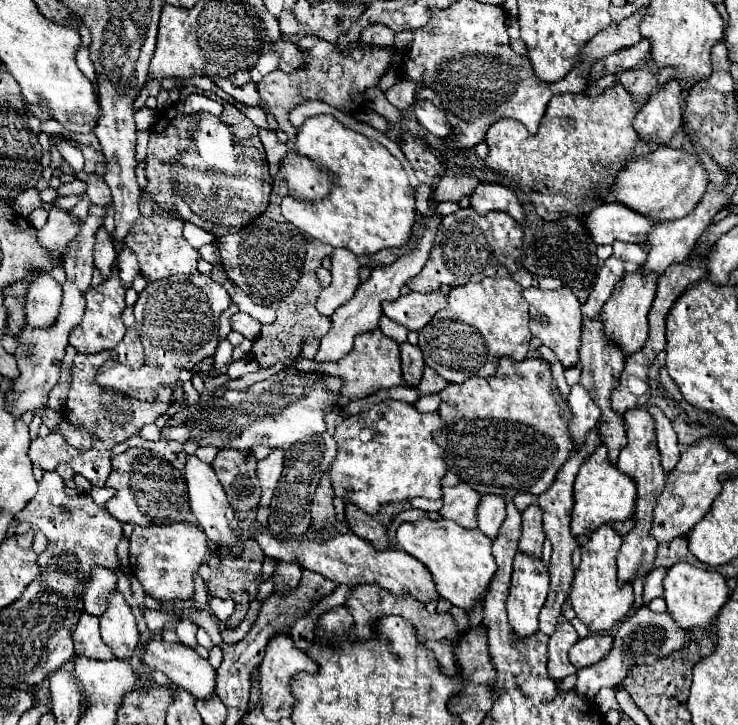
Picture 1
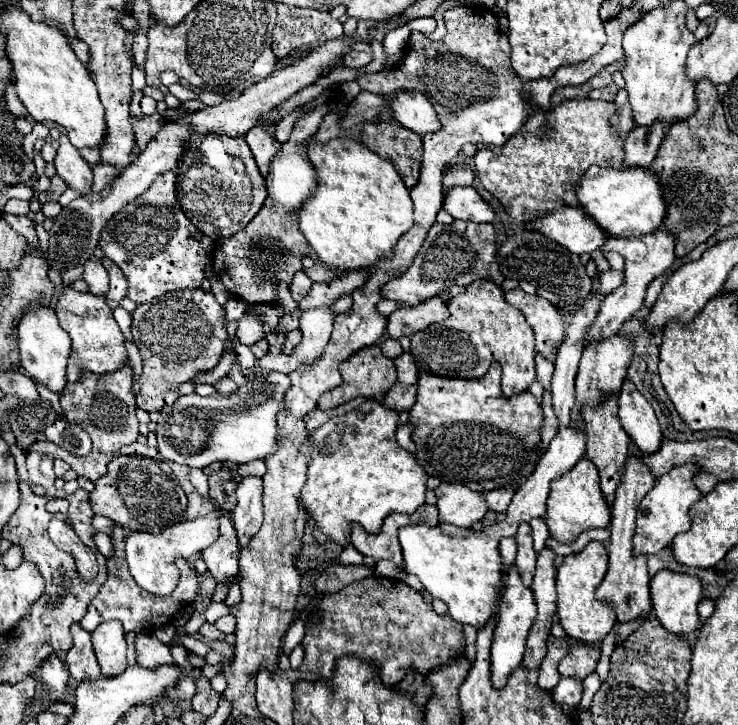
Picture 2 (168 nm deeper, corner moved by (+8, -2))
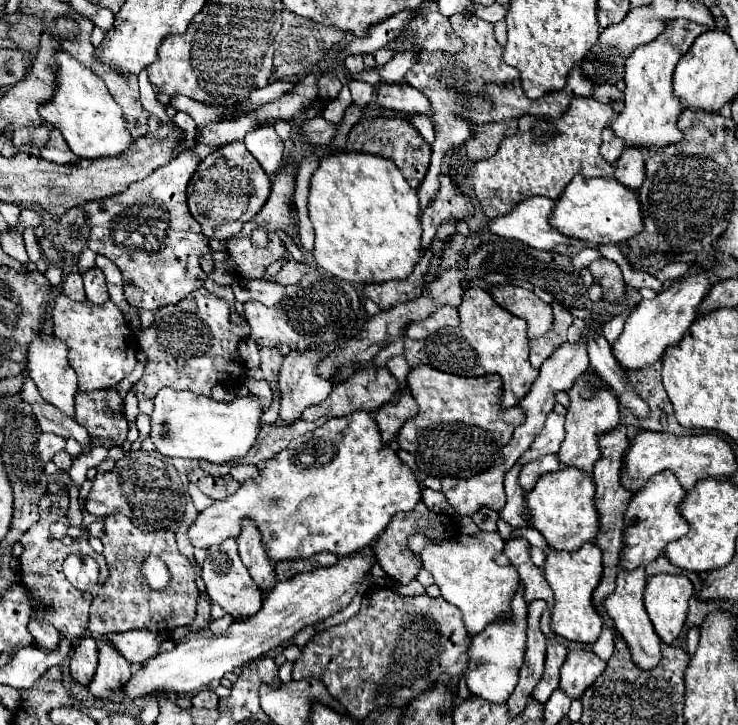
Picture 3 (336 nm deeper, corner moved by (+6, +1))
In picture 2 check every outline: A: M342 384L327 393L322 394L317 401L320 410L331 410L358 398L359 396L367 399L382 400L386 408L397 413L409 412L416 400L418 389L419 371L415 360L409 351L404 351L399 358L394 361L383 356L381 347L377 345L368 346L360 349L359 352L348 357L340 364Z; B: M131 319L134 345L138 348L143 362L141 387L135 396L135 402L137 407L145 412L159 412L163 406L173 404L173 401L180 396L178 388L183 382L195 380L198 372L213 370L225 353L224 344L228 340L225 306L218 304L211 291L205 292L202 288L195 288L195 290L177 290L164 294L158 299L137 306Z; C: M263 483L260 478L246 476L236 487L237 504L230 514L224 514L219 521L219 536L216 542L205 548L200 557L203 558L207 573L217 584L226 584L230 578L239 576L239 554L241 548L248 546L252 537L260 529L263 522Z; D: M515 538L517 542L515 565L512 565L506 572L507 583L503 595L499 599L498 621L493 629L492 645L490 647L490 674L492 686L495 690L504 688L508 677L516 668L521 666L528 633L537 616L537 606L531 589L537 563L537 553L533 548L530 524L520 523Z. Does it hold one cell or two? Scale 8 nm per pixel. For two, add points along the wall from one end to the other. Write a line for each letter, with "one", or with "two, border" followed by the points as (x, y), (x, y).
A: two, border (393, 361), (396, 381), (381, 397), (382, 399)
B: one
C: two, border (230, 514), (235, 531), (240, 548)
D: two, border (515, 564), (521, 581), (530, 587)

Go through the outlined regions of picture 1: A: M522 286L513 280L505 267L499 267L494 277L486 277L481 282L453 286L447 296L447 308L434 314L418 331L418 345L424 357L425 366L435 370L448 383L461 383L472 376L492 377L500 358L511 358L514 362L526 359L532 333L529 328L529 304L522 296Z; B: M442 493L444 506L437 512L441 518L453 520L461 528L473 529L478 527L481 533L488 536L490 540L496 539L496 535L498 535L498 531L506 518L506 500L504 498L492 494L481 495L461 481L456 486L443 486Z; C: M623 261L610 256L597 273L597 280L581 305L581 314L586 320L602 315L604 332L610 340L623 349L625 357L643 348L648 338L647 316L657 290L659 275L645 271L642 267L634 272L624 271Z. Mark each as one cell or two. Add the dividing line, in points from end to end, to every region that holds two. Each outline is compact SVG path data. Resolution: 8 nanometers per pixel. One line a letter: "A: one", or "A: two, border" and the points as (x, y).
A: one
B: two, border (481, 495), (475, 509), (477, 526)
C: two, border (625, 272), (614, 285), (610, 297), (600, 309), (600, 314)

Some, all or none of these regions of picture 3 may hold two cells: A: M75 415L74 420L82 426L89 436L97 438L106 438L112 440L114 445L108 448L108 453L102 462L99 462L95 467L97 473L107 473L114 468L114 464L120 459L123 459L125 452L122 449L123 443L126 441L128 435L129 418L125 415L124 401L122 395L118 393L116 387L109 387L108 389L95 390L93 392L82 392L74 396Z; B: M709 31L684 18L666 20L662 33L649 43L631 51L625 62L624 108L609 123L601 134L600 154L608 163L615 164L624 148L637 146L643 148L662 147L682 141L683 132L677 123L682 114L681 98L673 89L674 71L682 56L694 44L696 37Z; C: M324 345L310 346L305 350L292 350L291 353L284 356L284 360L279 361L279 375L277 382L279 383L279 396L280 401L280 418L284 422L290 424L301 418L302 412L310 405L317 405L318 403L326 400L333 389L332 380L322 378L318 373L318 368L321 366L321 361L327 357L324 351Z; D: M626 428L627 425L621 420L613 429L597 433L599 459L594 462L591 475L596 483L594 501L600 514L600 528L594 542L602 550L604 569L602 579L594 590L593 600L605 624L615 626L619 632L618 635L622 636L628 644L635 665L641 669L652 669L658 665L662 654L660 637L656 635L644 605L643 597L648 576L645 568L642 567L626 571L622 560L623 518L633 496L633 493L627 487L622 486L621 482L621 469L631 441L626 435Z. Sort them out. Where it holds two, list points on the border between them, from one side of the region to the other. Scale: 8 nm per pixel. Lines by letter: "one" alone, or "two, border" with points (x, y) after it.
A: one
B: two, border (609, 125), (622, 139), (625, 147)
C: one
D: two, border (621, 558), (616, 566), (616, 580), (613, 590), (601, 601), (601, 605), (613, 625)

